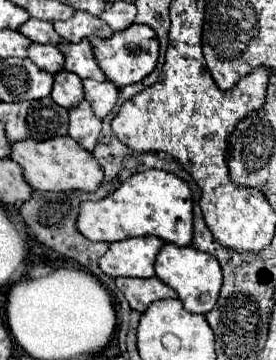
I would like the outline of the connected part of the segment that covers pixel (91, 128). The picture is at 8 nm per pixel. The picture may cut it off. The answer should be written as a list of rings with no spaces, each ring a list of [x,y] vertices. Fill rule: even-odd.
[[[81,101],[75,109],[69,109],[69,135],[87,151],[93,151],[101,133],[101,119],[95,117],[91,105]]]

